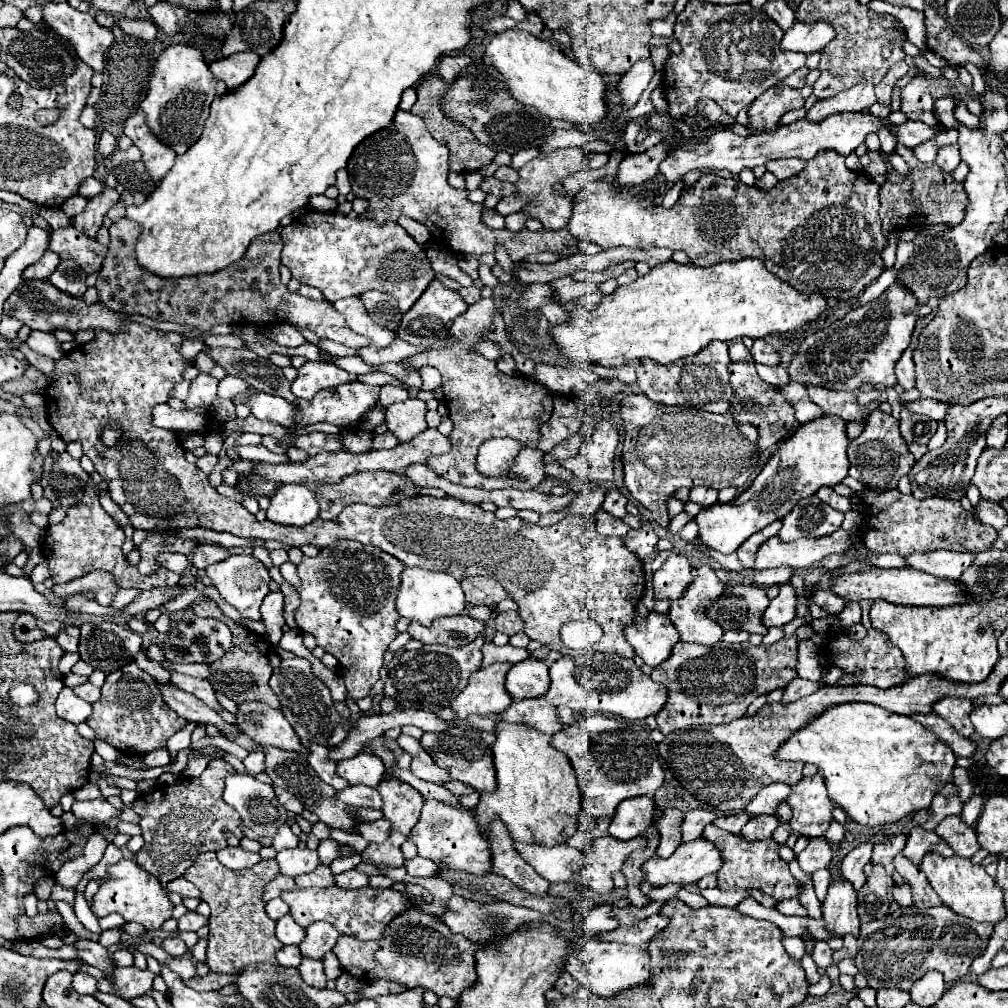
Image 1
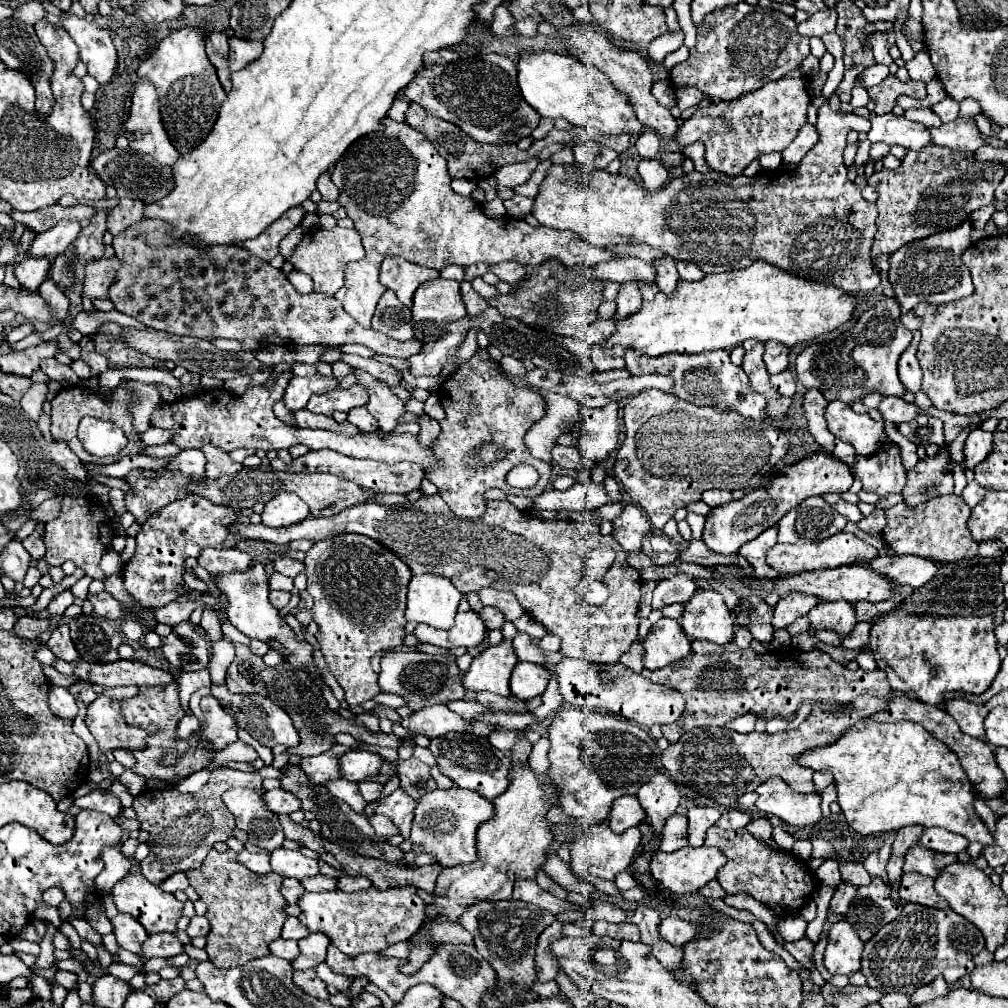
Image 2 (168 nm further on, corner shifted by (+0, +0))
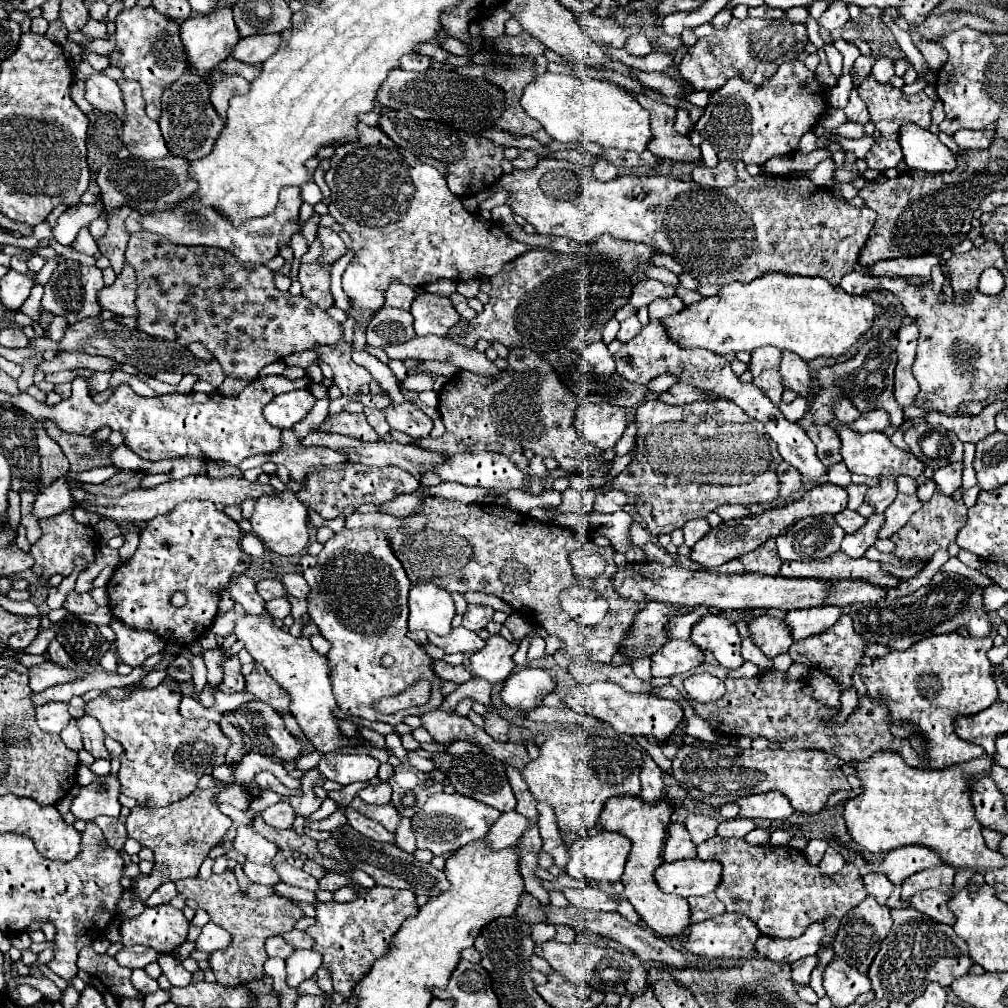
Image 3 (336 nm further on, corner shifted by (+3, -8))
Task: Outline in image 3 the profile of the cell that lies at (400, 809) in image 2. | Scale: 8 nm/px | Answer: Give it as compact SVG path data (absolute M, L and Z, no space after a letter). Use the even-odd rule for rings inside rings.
M359 796L351 802L351 808L355 808L357 812L361 812L363 816L383 824L389 832L395 832L399 822L401 822L401 814L395 810L393 804L383 804L383 806L373 806L373 804L365 804Z

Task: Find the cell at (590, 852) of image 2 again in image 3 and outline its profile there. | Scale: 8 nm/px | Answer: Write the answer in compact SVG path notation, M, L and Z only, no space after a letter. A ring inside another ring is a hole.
M617 832L579 838L569 846L571 860L565 866L565 874L575 880L593 878L597 882L617 882L621 880L631 848L633 842Z

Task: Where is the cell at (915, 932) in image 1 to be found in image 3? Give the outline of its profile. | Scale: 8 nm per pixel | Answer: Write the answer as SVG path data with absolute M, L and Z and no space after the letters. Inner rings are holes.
M915 908L891 910L893 926L889 930L889 938L881 942L881 950L877 958L873 958L873 966L869 966L869 980L873 984L875 998L885 998L889 1002L913 1002L913 998L925 992L929 982L939 982L943 988L949 988L953 980L967 974L973 960L969 958L969 950L965 940L955 934L955 930L947 924L933 922L929 916L921 914Z

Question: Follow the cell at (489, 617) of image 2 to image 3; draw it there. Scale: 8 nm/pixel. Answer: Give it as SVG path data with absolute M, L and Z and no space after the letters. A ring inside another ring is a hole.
M469 606L467 608L467 612L465 612L465 616L463 616L463 626L467 628L467 630L473 630L473 632L479 632L479 630L483 630L489 622L491 622L491 616L493 616L493 608L489 608L489 606Z

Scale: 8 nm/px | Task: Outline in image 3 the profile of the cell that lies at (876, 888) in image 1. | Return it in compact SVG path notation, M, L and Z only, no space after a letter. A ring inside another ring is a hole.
M865 898L859 906L855 906L853 910L849 910L849 914L845 914L845 918L841 920L841 926L837 930L837 936L833 940L833 952L837 956L841 956L843 960L847 960L851 966L855 966L859 972L867 972L869 964L873 962L879 944L883 942L883 938L889 934L893 920L891 920L891 910L887 906L881 906L875 898Z

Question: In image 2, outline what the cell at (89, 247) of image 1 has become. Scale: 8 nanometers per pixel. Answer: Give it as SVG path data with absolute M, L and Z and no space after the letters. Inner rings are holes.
M100 258L100 262L92 262L92 266L88 266L88 270L86 270L86 280L84 280L82 294L90 300L108 298L108 288L116 280L118 268L120 268L118 258L112 258L112 260Z

